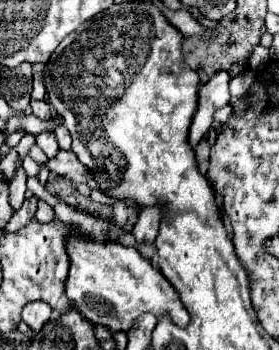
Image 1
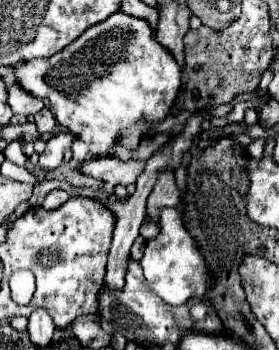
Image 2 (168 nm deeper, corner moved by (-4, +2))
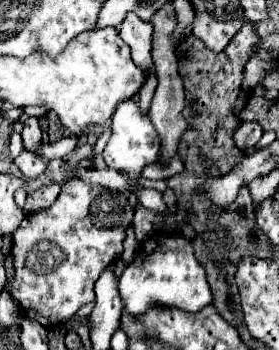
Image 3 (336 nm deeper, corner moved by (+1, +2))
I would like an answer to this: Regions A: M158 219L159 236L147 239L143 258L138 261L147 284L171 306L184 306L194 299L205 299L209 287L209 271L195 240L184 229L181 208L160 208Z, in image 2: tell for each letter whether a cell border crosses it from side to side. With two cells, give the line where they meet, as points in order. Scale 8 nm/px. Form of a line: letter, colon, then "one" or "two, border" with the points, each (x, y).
A: one

